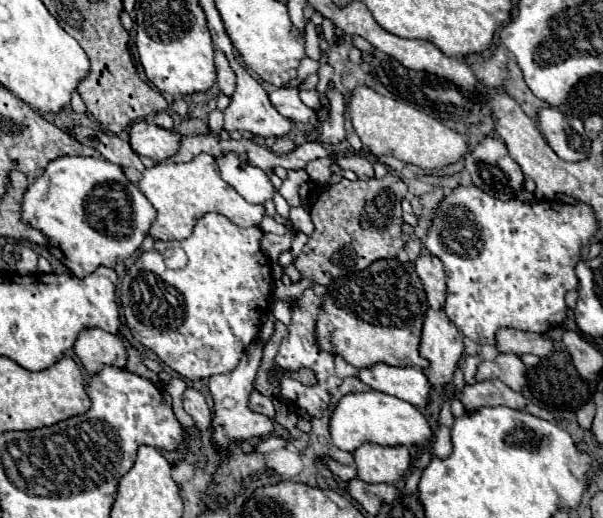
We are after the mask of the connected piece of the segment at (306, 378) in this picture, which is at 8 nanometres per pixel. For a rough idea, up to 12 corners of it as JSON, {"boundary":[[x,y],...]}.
{"boundary":[[307,368],[292,372],[290,376],[304,385],[317,383],[314,372]]}

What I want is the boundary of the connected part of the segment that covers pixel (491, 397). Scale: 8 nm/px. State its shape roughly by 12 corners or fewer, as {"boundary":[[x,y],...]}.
{"boundary":[[501,380],[465,384],[461,402],[467,412],[527,400]]}

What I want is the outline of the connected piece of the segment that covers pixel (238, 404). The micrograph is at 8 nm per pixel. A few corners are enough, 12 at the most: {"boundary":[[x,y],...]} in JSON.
{"boundary":[[261,338],[247,346],[239,366],[211,376],[215,402],[213,442],[233,442],[273,432],[269,416],[251,412],[261,366]]}

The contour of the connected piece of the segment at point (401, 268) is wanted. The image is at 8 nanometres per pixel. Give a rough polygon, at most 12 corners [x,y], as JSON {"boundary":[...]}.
{"boundary":[[383,258],[327,286],[321,350],[427,368],[415,266]]}

